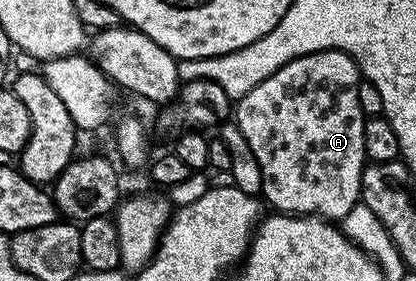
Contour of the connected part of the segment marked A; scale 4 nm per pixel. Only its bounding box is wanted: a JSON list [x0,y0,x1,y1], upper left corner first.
[236,49,368,223]

